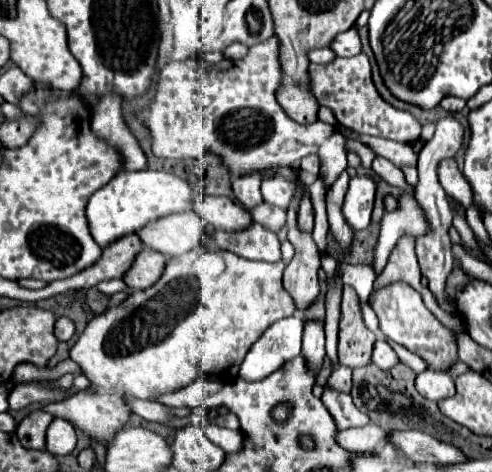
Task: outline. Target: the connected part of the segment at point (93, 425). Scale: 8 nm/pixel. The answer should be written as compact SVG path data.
M206 248L168 260L158 284L132 292L120 306L88 322L70 358L82 368L90 386L42 410L72 422L90 440L110 446L132 416L130 398L154 400L186 388L202 374L226 374L226 382L234 380L246 352L262 332L296 310L282 288L284 266L284 262L252 262L226 250Z

